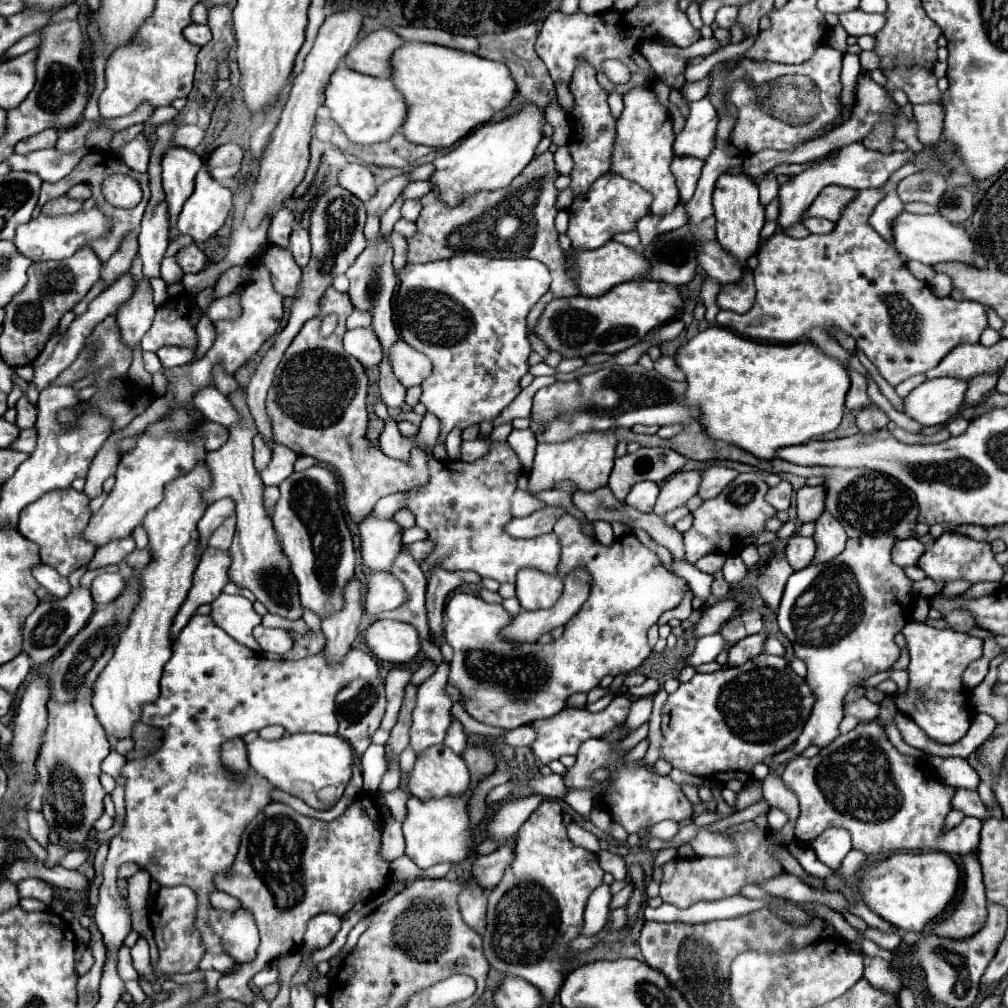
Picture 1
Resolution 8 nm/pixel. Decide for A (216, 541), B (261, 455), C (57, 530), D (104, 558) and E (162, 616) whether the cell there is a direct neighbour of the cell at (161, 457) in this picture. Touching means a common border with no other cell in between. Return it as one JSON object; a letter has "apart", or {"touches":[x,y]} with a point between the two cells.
{"A":"apart","B":"apart","C":{"touches":[83,531]},"D":{"touches":[113,540]},"E":{"touches":[165,485]}}

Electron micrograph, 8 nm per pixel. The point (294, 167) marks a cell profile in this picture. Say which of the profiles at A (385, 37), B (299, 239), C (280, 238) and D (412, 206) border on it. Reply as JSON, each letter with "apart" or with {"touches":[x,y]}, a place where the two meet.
{"A":{"touches":[349,51]},"B":"apart","C":{"touches":[275,210]},"D":"apart"}

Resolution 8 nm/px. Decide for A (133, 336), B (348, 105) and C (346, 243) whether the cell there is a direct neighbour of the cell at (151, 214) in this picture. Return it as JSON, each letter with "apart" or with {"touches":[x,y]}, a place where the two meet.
{"A":{"touches":[142,266]},"B":"apart","C":"apart"}

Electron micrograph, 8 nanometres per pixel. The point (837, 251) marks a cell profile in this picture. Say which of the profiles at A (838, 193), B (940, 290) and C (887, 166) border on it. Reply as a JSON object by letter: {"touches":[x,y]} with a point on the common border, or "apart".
{"A":{"touches":[845,206]},"B":{"touches":[935,294]},"C":{"touches":[869,188]}}

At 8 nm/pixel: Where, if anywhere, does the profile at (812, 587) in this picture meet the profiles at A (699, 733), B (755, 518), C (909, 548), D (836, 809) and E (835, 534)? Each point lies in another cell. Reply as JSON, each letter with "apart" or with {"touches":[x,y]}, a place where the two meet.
{"A":{"touches":[810,710]},"B":"apart","C":{"touches":[891,556]},"D":{"touches":[831,741]},"E":{"touches":[834,556]}}

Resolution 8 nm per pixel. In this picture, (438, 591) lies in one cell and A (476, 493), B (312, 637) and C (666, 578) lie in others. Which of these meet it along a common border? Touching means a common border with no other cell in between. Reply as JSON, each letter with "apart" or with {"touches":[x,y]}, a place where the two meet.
{"A":{"touches":[454,570]},"B":"apart","C":{"touches":[443,615]}}

